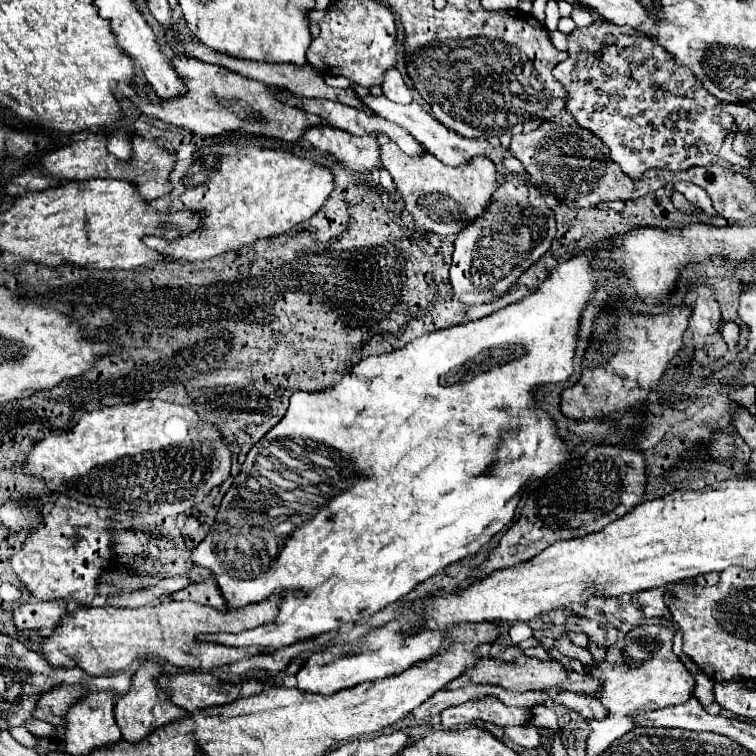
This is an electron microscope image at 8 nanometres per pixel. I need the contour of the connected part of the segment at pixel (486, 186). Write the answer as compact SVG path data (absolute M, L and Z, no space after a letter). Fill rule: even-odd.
M378 136L378 142L382 148L382 166L392 174L396 190L402 194L406 208L420 228L448 230L456 236L490 204L490 196L498 186L498 170L492 160L486 160L486 156L474 156L474 160L464 166L446 166L430 152L424 152L418 160L406 156L394 142L388 140L388 136Z

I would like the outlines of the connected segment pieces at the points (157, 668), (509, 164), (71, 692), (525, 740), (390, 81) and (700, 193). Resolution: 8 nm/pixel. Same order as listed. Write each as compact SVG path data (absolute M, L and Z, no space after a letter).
M146 660L138 666L136 674L132 676L132 686L126 694L118 696L116 698L116 704L114 704L114 718L116 718L116 724L118 728L122 730L122 736L124 740L128 742L136 742L136 740L142 740L146 738L150 732L154 732L156 728L172 722L172 720L178 720L178 718L184 718L188 716L182 708L174 706L166 694L164 688L160 688L158 684L158 676L162 676L164 670L158 662L154 660Z
M506 150L506 160L504 160L502 164L504 164L504 168L506 168L506 170L516 172L516 174L520 174L520 176L528 178L528 176L526 176L526 172L524 172L524 168L522 168L522 164L516 160L516 156L512 156L512 152L510 152L510 150Z
M60 684L60 686L54 686L52 690L38 696L36 706L32 710L34 718L44 720L48 724L54 724L56 728L64 728L66 726L64 716L66 716L68 706L78 702L80 696L84 696L84 690L86 690L84 684Z
M522 724L522 726L508 726L504 728L504 736L512 740L514 744L520 744L524 748L536 748L540 744L540 734L534 724Z
M396 68L386 70L386 76L384 76L380 88L382 88L382 94L392 102L398 102L398 104L410 104L412 102L412 92L408 90L402 74Z
M676 182L674 188L676 188L678 192L682 192L682 194L686 196L686 200L688 200L690 204L694 204L702 214L706 214L706 216L718 216L718 214L714 212L712 204L710 204L710 196L706 196L706 192L704 192L702 188L698 188L698 186L690 184L690 182Z

